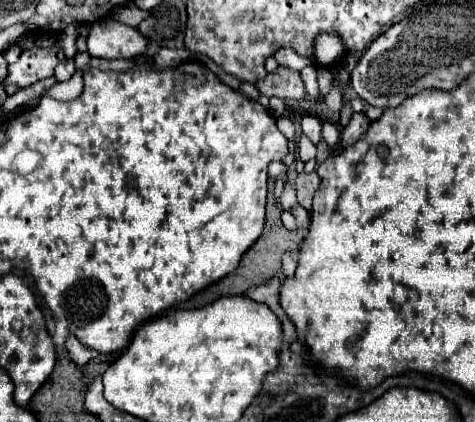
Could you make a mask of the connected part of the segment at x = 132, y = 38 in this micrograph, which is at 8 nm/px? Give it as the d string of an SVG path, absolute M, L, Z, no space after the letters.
M101 20L95 22L89 30L87 38L87 52L99 58L135 58L143 54L147 48L147 38L139 34L137 28L115 22L115 20Z

